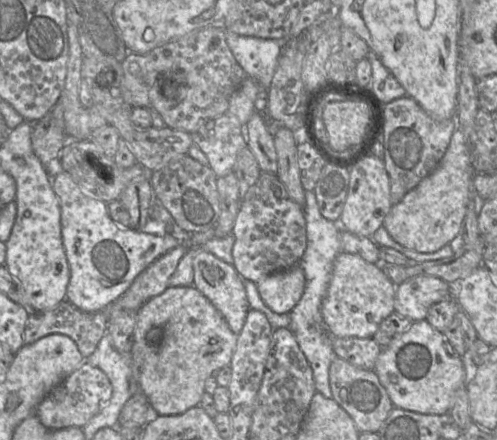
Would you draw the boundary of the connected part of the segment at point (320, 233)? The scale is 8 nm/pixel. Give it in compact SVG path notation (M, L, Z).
M305 191L303 211L306 220L306 250L299 262L305 275L305 289L298 304L290 312L289 330L293 333L301 351L311 366L316 391L326 398L333 399L329 384L329 368L337 357L332 346L332 333L323 320L321 307L332 277L333 263L343 252L339 237L339 222L325 219L319 211L316 196L312 191Z

